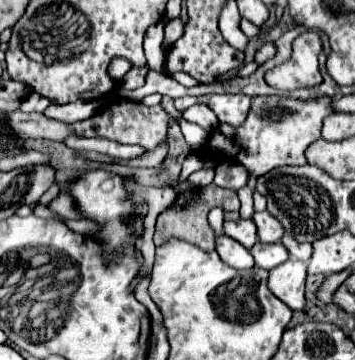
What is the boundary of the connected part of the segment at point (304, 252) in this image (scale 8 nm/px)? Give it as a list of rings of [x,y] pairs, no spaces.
[[[284,236],[280,242],[286,246],[286,250],[290,252],[292,258],[308,260],[308,258],[312,256],[312,244],[300,244],[300,242],[296,242],[292,236]]]

